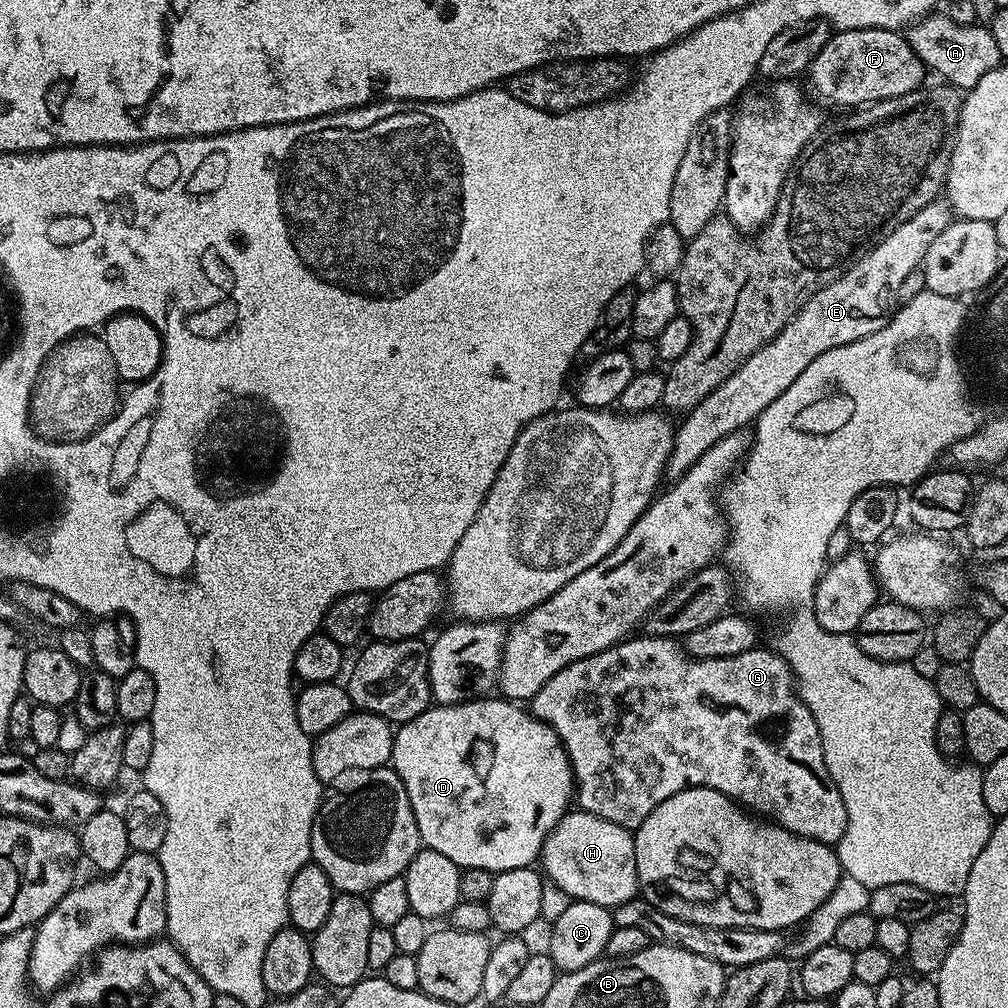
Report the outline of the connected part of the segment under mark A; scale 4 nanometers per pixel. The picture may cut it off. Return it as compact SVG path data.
M929 14L916 21L907 29L906 37L909 46L916 52L918 58L924 63L926 69L937 72L941 81L947 82L957 90L967 90L978 86L984 74L990 74L990 70L994 70L1002 63L1002 57L998 50L998 42L994 42L994 34L979 23L970 25L959 25L954 22L946 14Z

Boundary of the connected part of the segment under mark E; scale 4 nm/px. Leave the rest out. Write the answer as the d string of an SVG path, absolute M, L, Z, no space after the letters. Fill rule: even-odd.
M943 199L933 200L922 206L918 214L906 218L906 222L875 244L834 282L810 297L774 339L750 354L750 358L746 358L746 362L742 362L742 366L738 366L738 370L718 386L718 390L706 394L706 398L702 398L702 402L681 419L684 421L676 428L674 446L668 459L667 479L672 482L679 480L686 469L694 466L694 462L710 450L710 446L730 434L747 429L760 417L762 410L766 410L766 406L770 406L770 402L774 402L774 398L778 398L778 394L782 394L786 386L790 386L790 382L794 382L794 378L798 378L798 374L818 358L818 354L826 354L826 350L858 342L858 338L866 338L882 330L897 303L900 285L912 271L923 265L930 242L934 242L934 238L938 238L953 219L954 213Z

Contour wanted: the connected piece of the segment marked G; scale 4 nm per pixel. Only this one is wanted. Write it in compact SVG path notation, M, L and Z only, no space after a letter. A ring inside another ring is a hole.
M636 634L627 640L622 640L615 644L612 648L602 650L598 654L594 654L590 658L582 658L573 664L567 664L562 670L558 670L558 674L554 674L554 678L550 678L550 682L546 682L542 686L542 690L538 690L538 694L534 694L530 701L530 711L533 716L537 716L539 720L554 729L558 734L558 738L562 742L562 746L568 755L568 761L572 764L572 774L574 777L574 796L578 801L579 807L583 811L590 814L598 814L602 818L606 818L610 822L618 822L618 826L634 830L646 818L646 814L650 814L650 810L654 810L654 806L658 806L658 802L666 802L666 798L670 798L670 794L678 794L678 790L686 790L687 788L716 788L722 794L726 794L731 800L735 800L737 804L745 809L751 810L753 813L759 814L761 817L767 818L775 823L782 825L786 830L790 830L795 836L805 836L811 840L817 840L823 844L835 845L842 838L842 834L848 825L846 818L846 806L842 802L842 794L838 794L838 786L834 786L834 782L830 778L830 770L826 770L826 758L822 754L822 738L818 734L818 722L814 722L814 714L810 714L810 710L806 706L806 702L802 702L799 692L796 690L794 677L792 675L792 667L780 656L779 652L769 650L767 652L763 646L751 648L748 652L743 652L737 656L730 658L706 658L705 660L696 660L684 651L681 641L670 636L649 636L647 634Z

